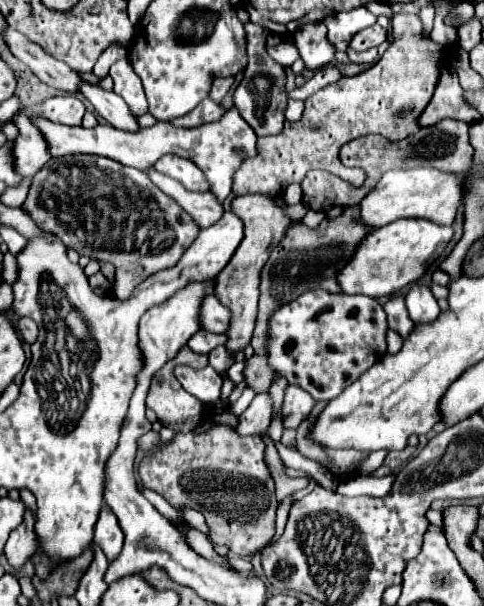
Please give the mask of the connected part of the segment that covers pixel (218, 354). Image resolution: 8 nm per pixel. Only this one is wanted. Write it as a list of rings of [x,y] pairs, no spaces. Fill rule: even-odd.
[[[216,347],[216,349],[212,349],[210,353],[208,353],[208,357],[210,357],[210,365],[220,373],[220,371],[226,371],[232,363],[234,363],[234,359],[230,359],[230,353],[226,351],[226,347]]]

